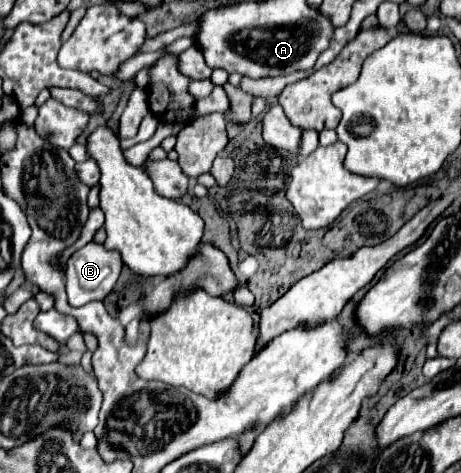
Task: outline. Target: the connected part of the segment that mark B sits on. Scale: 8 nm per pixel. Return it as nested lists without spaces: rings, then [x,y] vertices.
[[[89,242],[83,248],[79,248],[67,260],[67,296],[69,296],[69,304],[71,306],[83,306],[91,300],[103,300],[113,290],[121,268],[123,268],[123,262],[121,262],[117,250],[105,250],[97,242]]]

